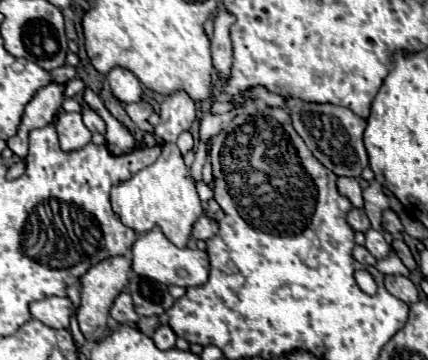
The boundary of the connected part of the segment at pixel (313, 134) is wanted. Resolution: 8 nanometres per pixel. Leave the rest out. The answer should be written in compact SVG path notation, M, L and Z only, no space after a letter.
M286 97L286 107L284 107L290 117L296 133L304 139L306 147L312 151L312 155L328 167L336 175L344 177L360 177L362 169L368 167L368 155L362 143L362 135L366 129L366 121L352 113L346 107L336 107L336 105L322 105L322 103L308 103L302 99Z

